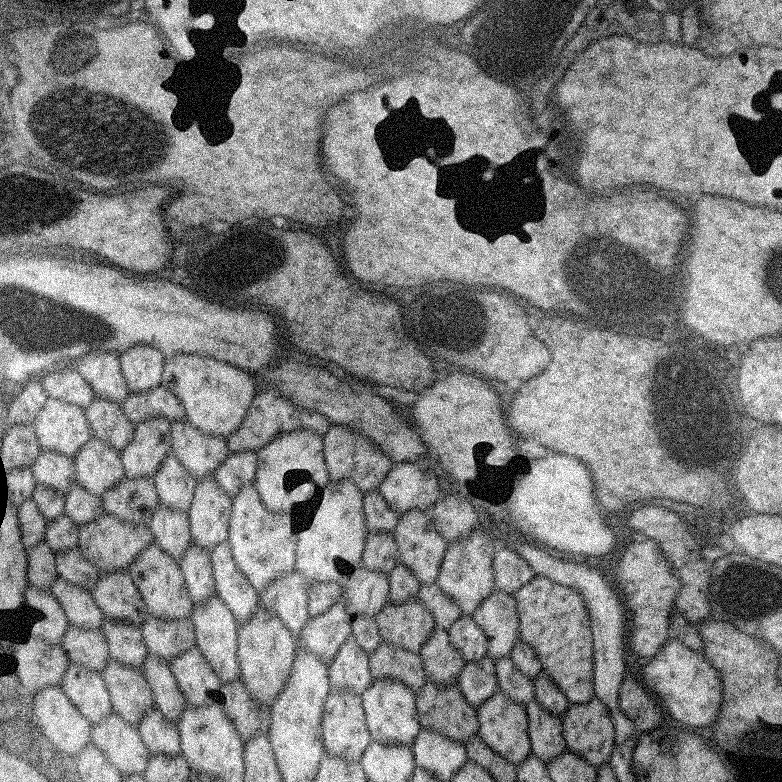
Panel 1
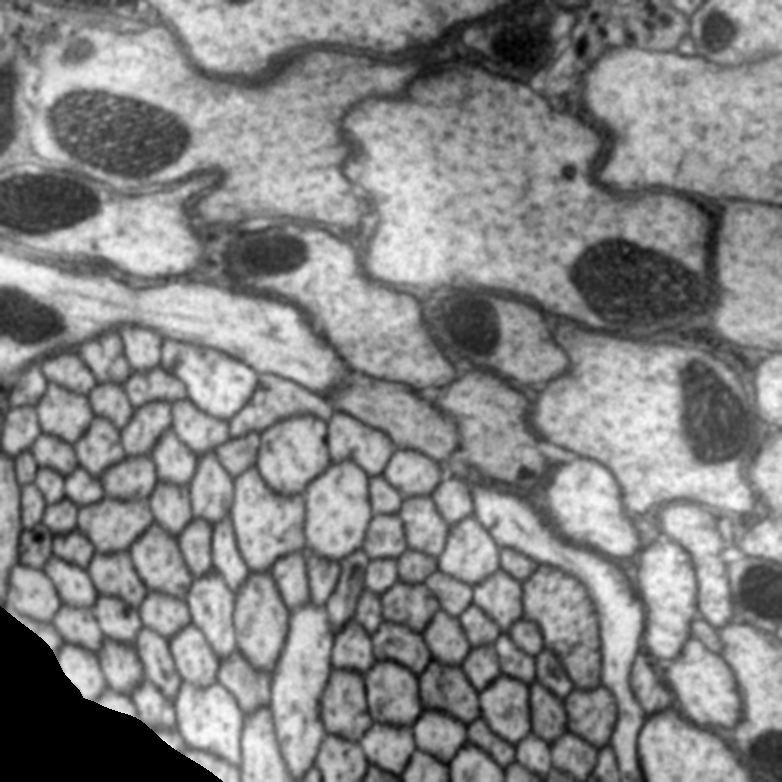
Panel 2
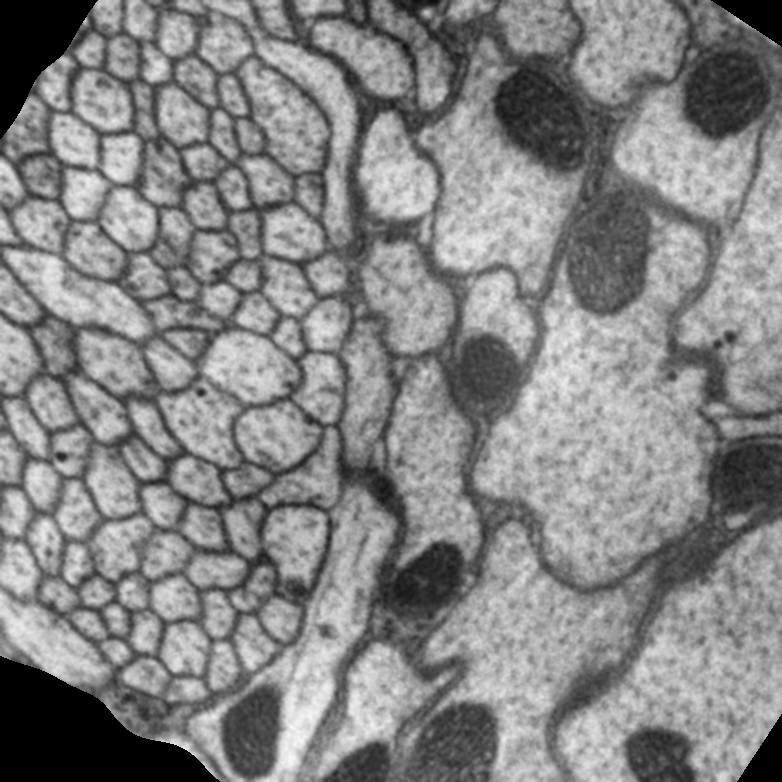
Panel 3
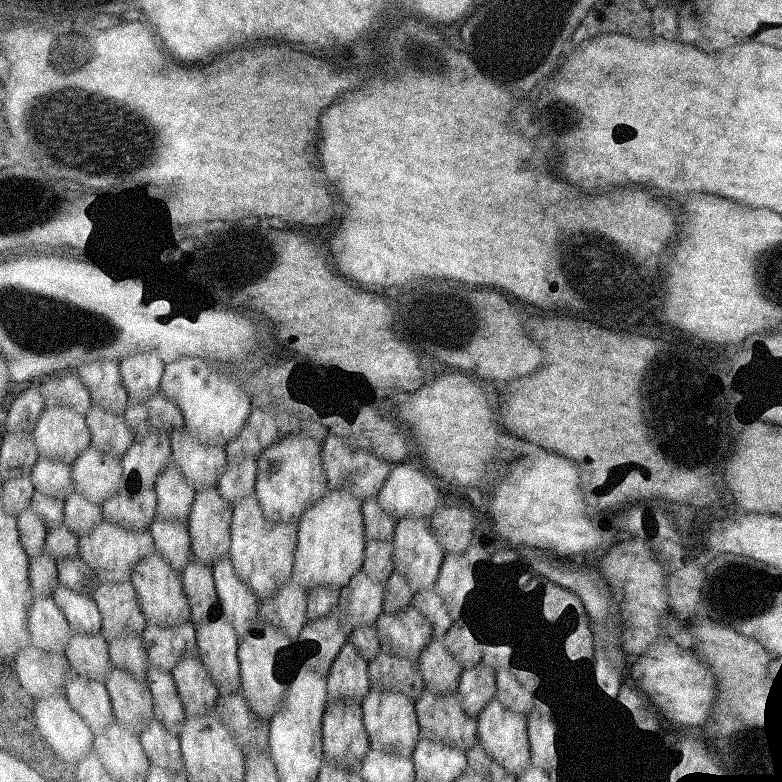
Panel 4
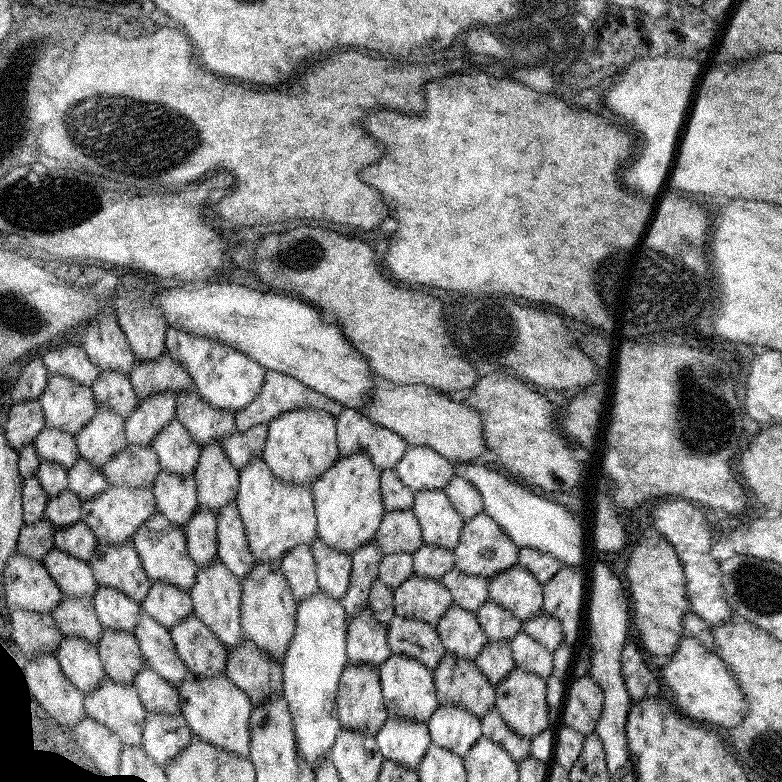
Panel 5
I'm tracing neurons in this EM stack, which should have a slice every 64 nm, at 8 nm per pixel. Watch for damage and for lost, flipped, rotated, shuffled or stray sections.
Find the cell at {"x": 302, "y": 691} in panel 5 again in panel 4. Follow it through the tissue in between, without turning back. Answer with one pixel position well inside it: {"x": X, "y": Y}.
{"x": 295, "y": 735}

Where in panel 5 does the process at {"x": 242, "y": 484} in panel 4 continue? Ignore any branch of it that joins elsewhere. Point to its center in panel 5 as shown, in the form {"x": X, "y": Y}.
{"x": 240, "y": 447}

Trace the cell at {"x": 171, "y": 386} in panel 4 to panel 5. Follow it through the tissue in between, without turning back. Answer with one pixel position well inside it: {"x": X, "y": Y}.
{"x": 227, "y": 378}

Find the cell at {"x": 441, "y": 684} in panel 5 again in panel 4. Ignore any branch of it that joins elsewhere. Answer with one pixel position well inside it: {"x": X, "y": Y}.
{"x": 441, "y": 720}

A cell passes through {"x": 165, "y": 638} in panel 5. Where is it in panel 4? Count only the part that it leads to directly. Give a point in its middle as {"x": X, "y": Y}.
{"x": 170, "y": 712}

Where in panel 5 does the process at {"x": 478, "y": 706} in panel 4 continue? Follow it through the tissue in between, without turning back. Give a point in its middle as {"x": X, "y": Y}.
{"x": 497, "y": 661}

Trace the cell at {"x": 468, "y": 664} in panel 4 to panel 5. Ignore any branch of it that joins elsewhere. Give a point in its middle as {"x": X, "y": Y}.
{"x": 502, "y": 625}

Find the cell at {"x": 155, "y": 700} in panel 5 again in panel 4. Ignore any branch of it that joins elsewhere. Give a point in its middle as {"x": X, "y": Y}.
{"x": 163, "y": 748}

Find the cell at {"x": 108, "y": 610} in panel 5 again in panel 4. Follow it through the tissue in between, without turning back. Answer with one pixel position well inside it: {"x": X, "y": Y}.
{"x": 129, "y": 655}

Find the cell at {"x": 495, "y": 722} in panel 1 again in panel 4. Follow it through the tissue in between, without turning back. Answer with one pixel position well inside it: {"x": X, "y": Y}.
{"x": 503, "y": 736}

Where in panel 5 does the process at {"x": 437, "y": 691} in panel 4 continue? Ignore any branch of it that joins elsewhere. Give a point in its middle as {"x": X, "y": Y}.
{"x": 462, "y": 632}

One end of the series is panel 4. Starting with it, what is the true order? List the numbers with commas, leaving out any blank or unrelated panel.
4, 1, 3, 2, 5

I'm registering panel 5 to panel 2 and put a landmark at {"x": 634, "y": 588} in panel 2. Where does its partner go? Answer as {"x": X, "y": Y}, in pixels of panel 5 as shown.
{"x": 612, "y": 583}

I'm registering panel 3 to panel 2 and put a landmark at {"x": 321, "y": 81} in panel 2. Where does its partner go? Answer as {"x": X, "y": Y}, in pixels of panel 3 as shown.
{"x": 611, "y": 620}

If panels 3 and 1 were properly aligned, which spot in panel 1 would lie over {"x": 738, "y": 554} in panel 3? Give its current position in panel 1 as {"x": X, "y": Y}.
{"x": 446, "y": 11}

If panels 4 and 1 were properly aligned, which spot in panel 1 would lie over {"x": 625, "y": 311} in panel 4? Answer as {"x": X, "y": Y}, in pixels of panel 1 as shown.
{"x": 625, "y": 311}

